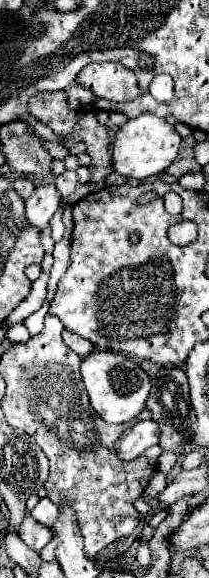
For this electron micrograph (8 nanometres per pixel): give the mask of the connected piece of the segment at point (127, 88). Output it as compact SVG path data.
M118 62L90 64L77 76L77 82L92 88L96 96L114 102L128 102L140 96L134 72Z

